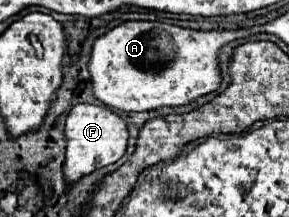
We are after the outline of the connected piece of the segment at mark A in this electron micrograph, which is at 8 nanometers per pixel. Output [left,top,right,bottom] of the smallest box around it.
[87,20,237,112]

